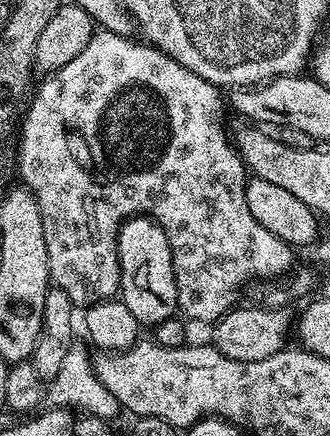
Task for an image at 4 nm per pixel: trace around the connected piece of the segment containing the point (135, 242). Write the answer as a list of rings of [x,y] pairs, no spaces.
[[[131,216],[118,232],[120,299],[137,318],[139,325],[155,326],[178,312],[178,291],[174,259],[166,231],[149,216]]]

